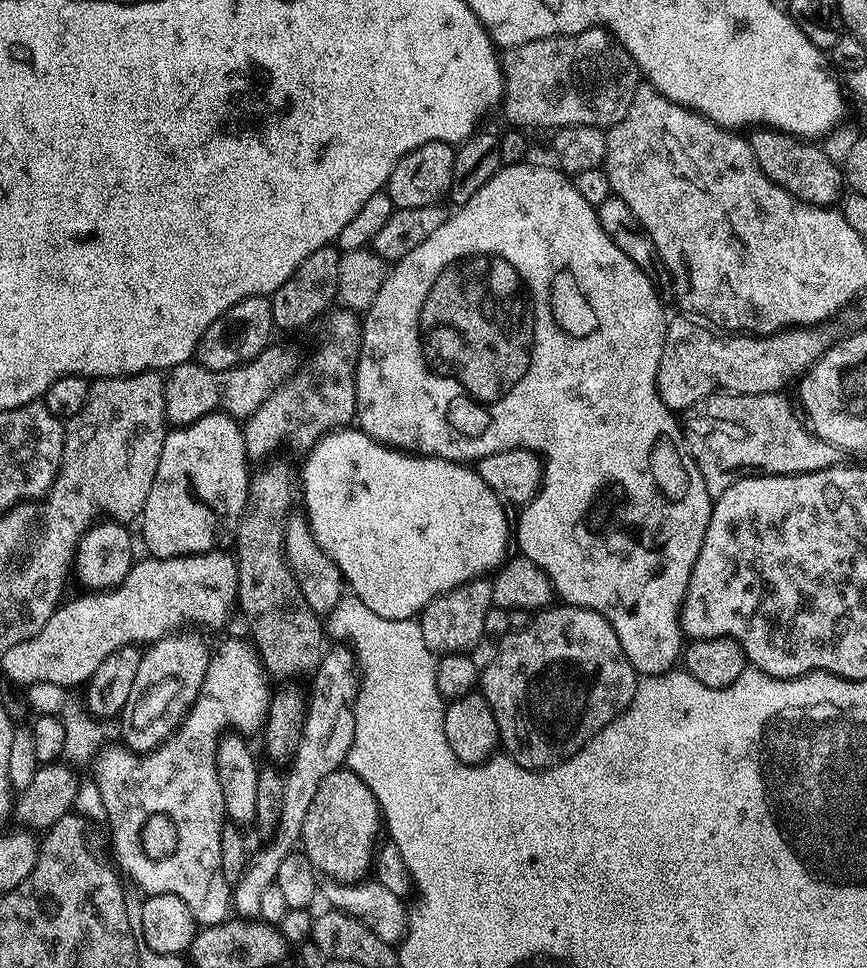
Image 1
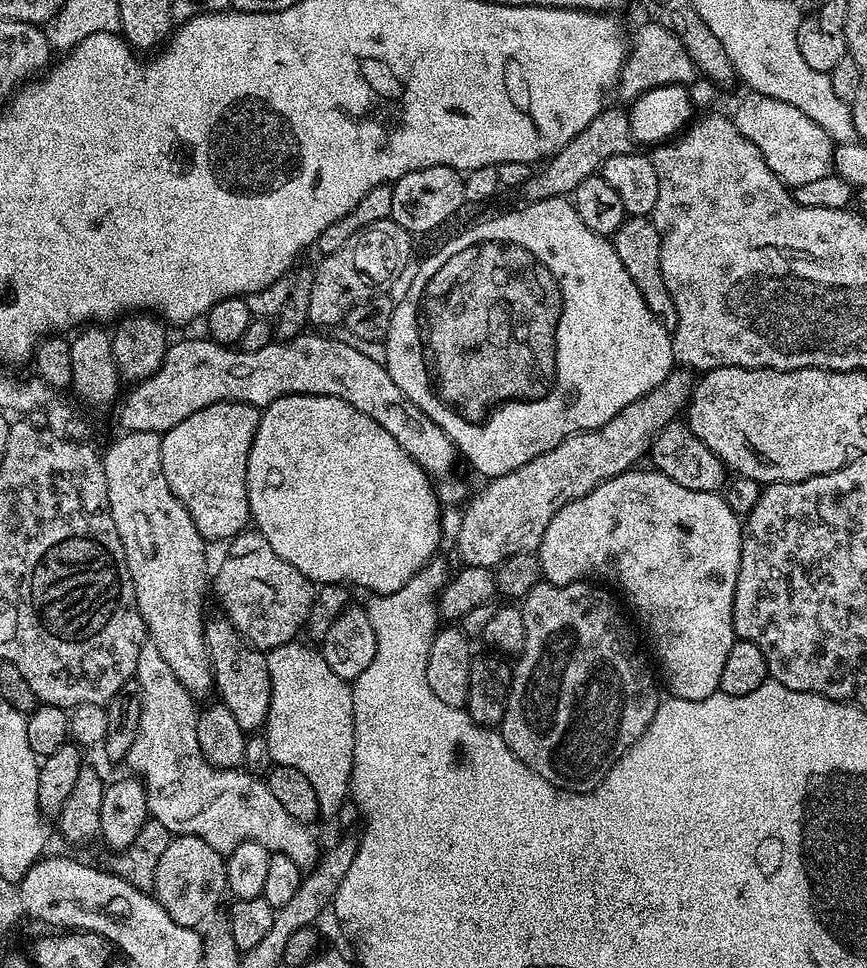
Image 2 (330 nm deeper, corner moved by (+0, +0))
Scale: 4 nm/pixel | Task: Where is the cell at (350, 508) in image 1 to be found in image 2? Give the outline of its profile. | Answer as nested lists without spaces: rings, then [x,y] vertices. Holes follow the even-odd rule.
[[[283,396],[278,398],[260,414],[260,425],[252,439],[250,458],[246,470],[246,486],[248,487],[248,514],[255,531],[260,532],[270,542],[270,550],[278,554],[278,558],[286,558],[290,566],[299,570],[307,580],[322,584],[361,584],[365,593],[385,596],[394,590],[402,590],[425,563],[437,555],[436,547],[440,544],[440,511],[442,505],[438,499],[437,489],[431,484],[429,473],[398,446],[398,442],[374,418],[366,418],[354,406],[342,402],[333,396]]]

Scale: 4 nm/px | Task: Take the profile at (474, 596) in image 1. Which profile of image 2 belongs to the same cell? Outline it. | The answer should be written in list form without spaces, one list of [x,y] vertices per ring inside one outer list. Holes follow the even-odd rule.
[[[674,370],[652,392],[646,393],[642,398],[630,402],[626,410],[622,410],[610,422],[601,428],[593,428],[591,432],[576,432],[568,436],[546,454],[538,454],[538,458],[530,458],[522,466],[510,470],[501,476],[491,477],[488,484],[480,493],[473,495],[463,505],[464,517],[460,520],[460,529],[456,532],[456,548],[460,551],[463,563],[467,567],[482,566],[495,569],[508,556],[522,554],[523,552],[536,552],[542,542],[542,534],[546,534],[546,526],[570,502],[590,494],[599,484],[605,484],[610,478],[621,476],[623,472],[635,469],[640,459],[647,457],[652,451],[654,438],[667,424],[673,423],[676,416],[685,411],[688,399],[692,397],[693,377],[684,370]]]

